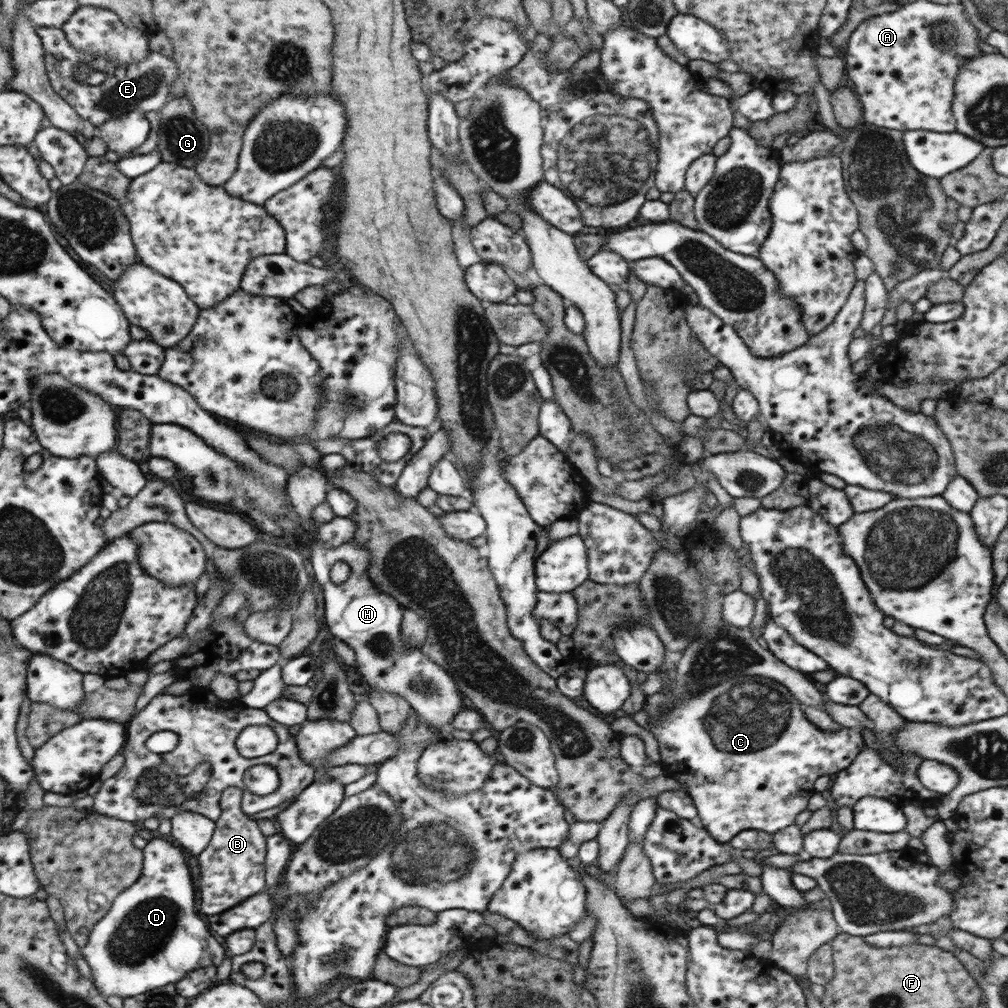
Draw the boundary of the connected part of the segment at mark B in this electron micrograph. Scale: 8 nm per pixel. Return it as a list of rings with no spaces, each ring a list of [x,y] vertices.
[[[230,788],[222,795],[222,817],[215,821],[214,836],[198,856],[200,864],[200,908],[205,915],[221,915],[239,903],[264,890],[264,860],[267,860],[266,838],[254,820],[244,816],[242,791]]]

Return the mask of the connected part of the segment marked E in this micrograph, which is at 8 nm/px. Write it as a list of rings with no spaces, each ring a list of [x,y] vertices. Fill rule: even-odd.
[[[37,27],[43,41],[46,70],[52,88],[78,113],[82,119],[89,120],[98,127],[112,118],[126,116],[130,111],[150,112],[162,108],[174,98],[171,94],[173,82],[178,78],[177,66],[173,57],[166,57],[152,51],[144,60],[117,66],[113,60],[95,56],[83,50],[76,50],[66,38],[60,27]],[[85,62],[87,66],[107,74],[102,85],[89,85],[73,78],[75,68]]]

